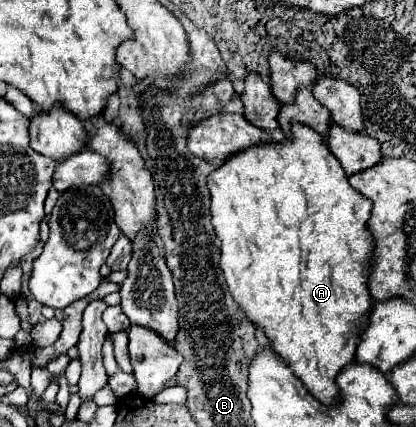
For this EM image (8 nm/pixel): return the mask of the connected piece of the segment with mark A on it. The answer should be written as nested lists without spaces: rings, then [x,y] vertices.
[[[302,124],[292,126],[292,138],[284,138],[274,144],[264,144],[264,146],[254,146],[246,152],[238,152],[232,158],[228,158],[218,170],[214,170],[208,178],[208,190],[212,194],[212,226],[216,230],[216,236],[220,240],[220,268],[224,272],[228,290],[240,310],[244,310],[244,316],[254,324],[260,326],[266,338],[270,340],[270,348],[284,360],[286,366],[290,366],[292,374],[302,380],[302,384],[310,390],[310,394],[322,402],[324,406],[334,406],[340,398],[340,388],[336,386],[336,376],[354,362],[356,358],[356,346],[360,342],[362,330],[368,326],[368,316],[372,310],[372,296],[368,290],[368,274],[370,274],[370,260],[372,260],[372,250],[374,250],[374,238],[372,232],[368,230],[368,218],[372,212],[372,202],[358,194],[350,184],[348,176],[344,176],[344,170],[340,162],[334,158],[330,152],[328,144],[324,138]]]

